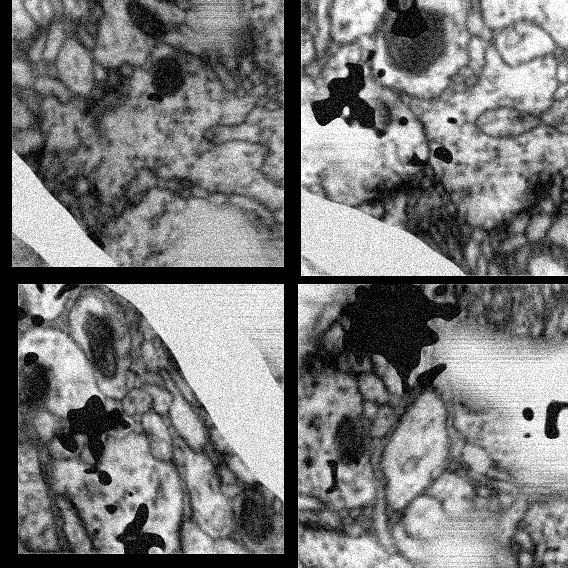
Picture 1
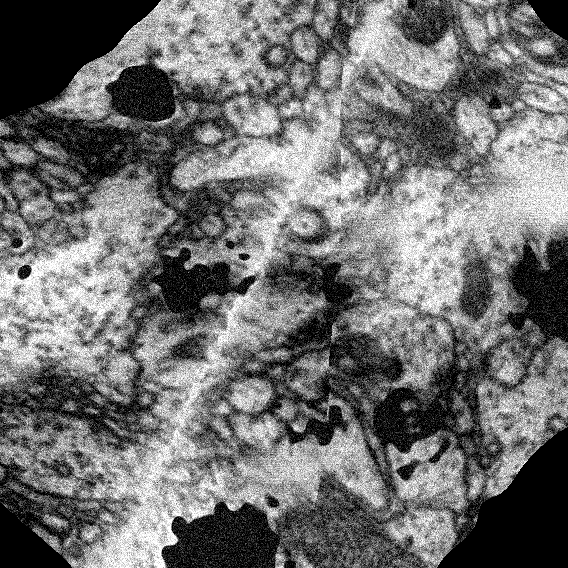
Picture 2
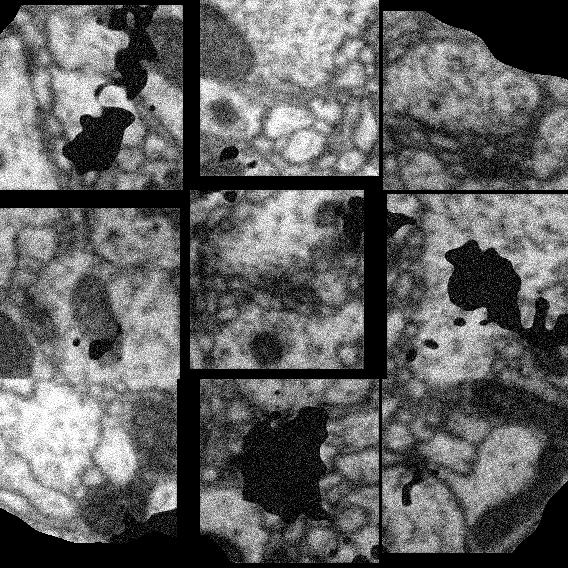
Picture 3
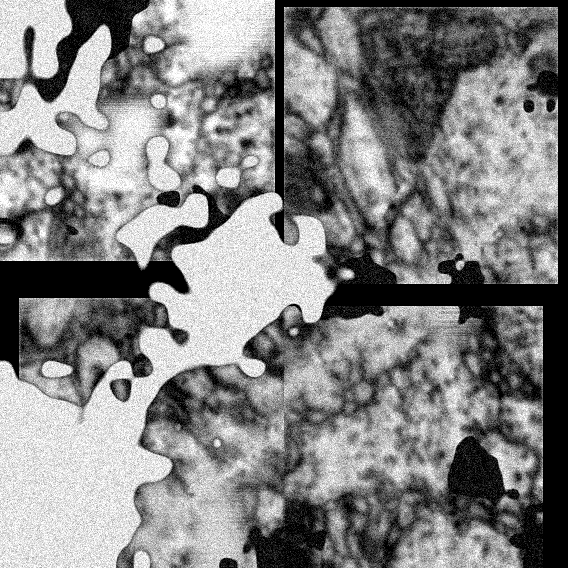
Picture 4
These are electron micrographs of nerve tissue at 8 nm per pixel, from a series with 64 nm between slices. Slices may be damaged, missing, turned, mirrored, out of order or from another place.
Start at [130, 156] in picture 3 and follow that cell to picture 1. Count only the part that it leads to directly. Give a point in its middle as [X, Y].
[373, 389]

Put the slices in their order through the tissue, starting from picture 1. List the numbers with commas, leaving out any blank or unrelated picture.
1, 4, 2, 3

